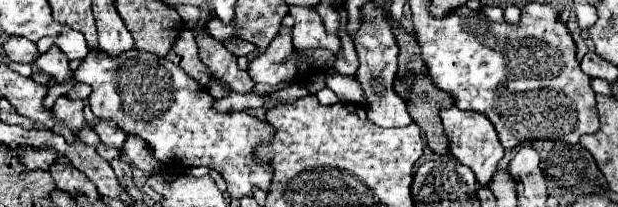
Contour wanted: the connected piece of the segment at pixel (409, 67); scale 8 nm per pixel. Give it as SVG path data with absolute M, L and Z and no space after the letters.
M392 18L388 20L394 28L394 34L396 34L396 40L398 40L398 48L400 48L400 66L398 66L398 74L396 74L396 82L394 82L394 88L396 92L406 100L406 106L408 106L408 112L414 120L414 124L418 124L422 128L422 132L426 134L428 138L428 148L440 156L448 154L448 138L446 138L446 132L444 132L444 126L442 126L442 118L440 118L440 110L444 108L452 108L454 106L454 100L452 96L448 96L448 92L440 90L428 76L428 68L420 56L420 46L416 42L416 38L412 34L406 34L402 30L402 26L398 22L394 22Z

